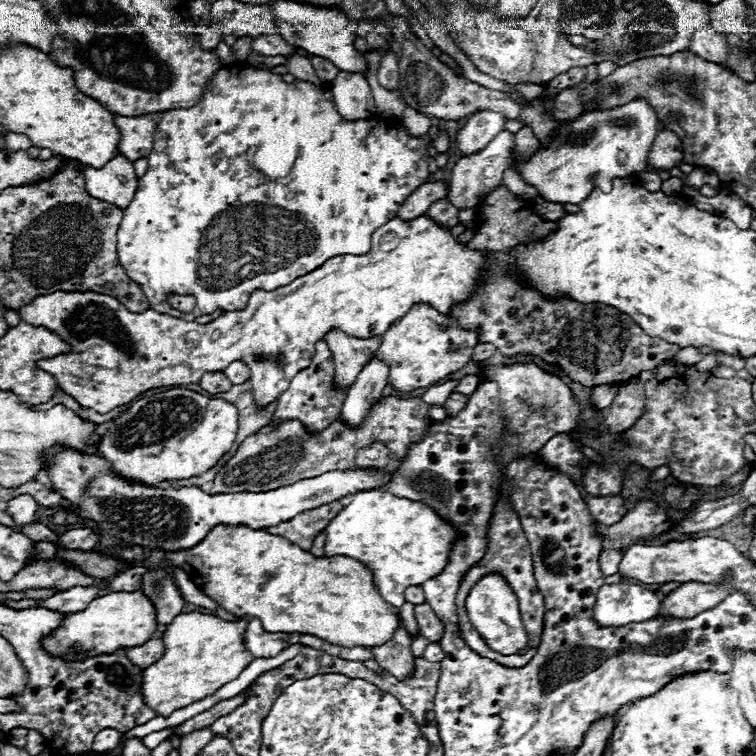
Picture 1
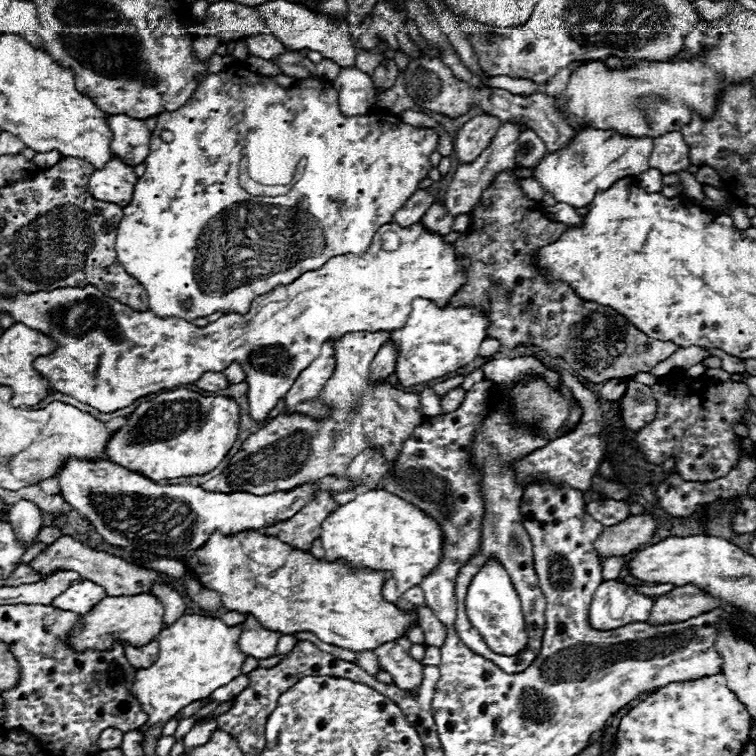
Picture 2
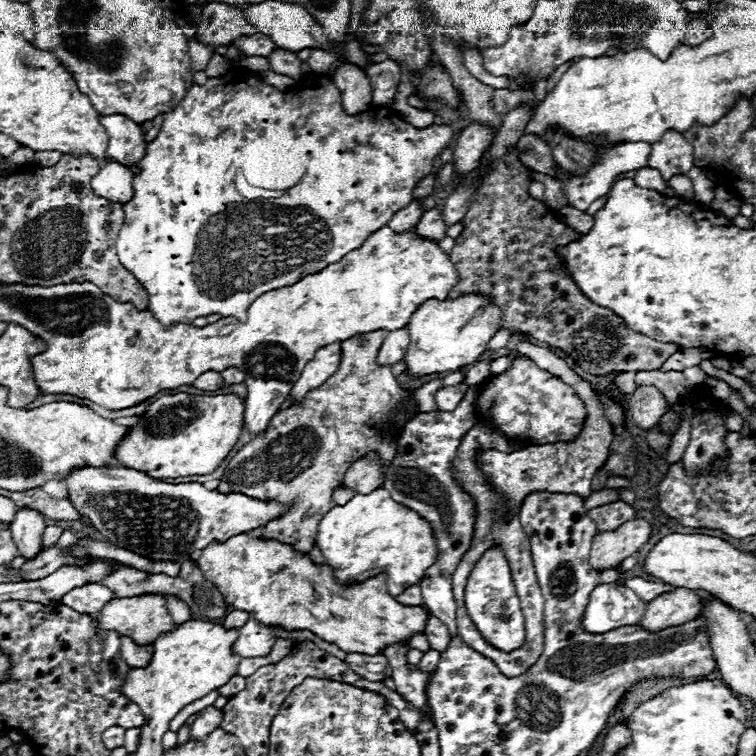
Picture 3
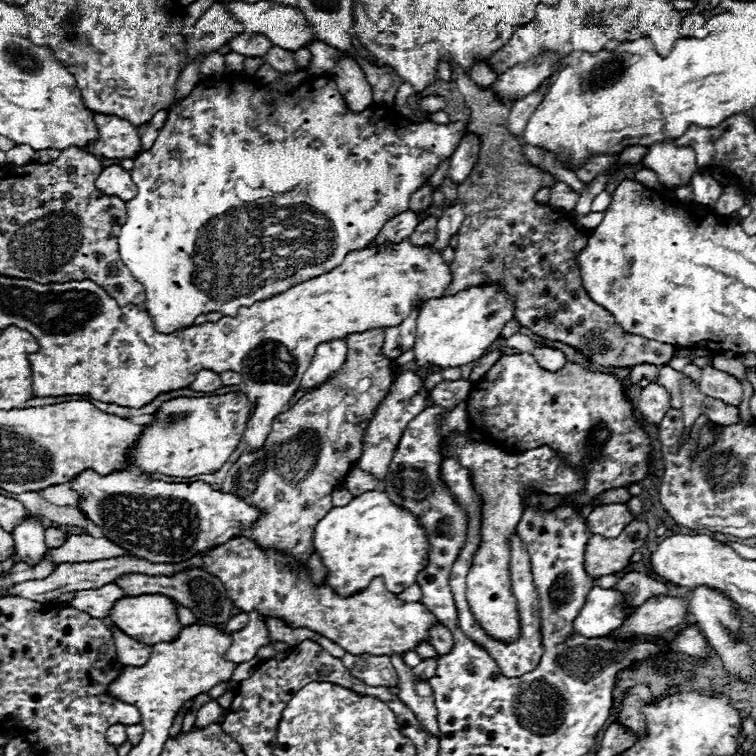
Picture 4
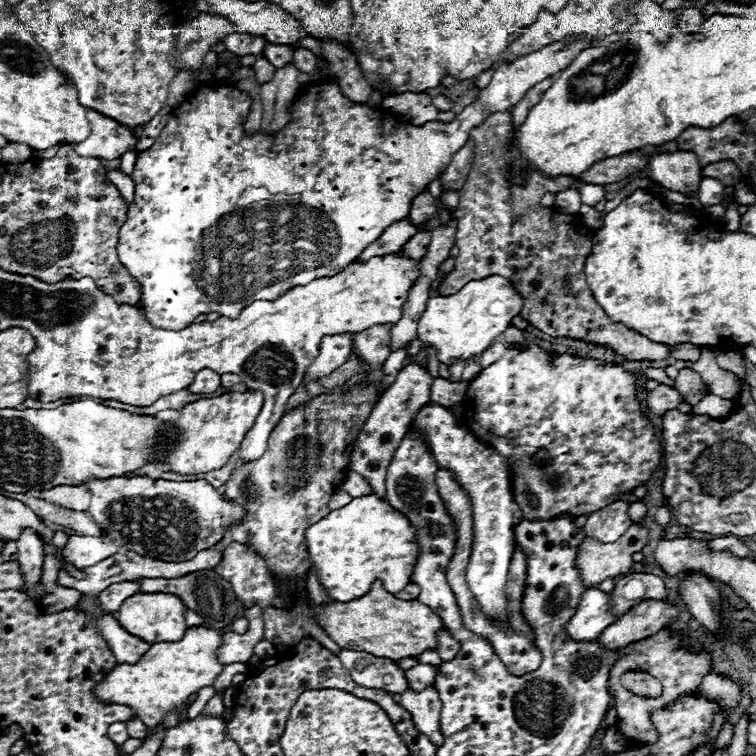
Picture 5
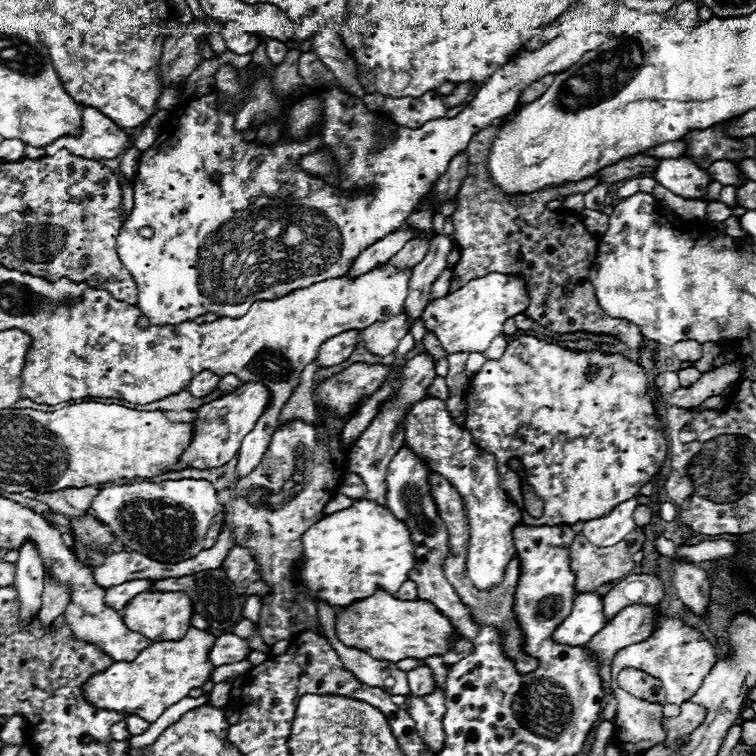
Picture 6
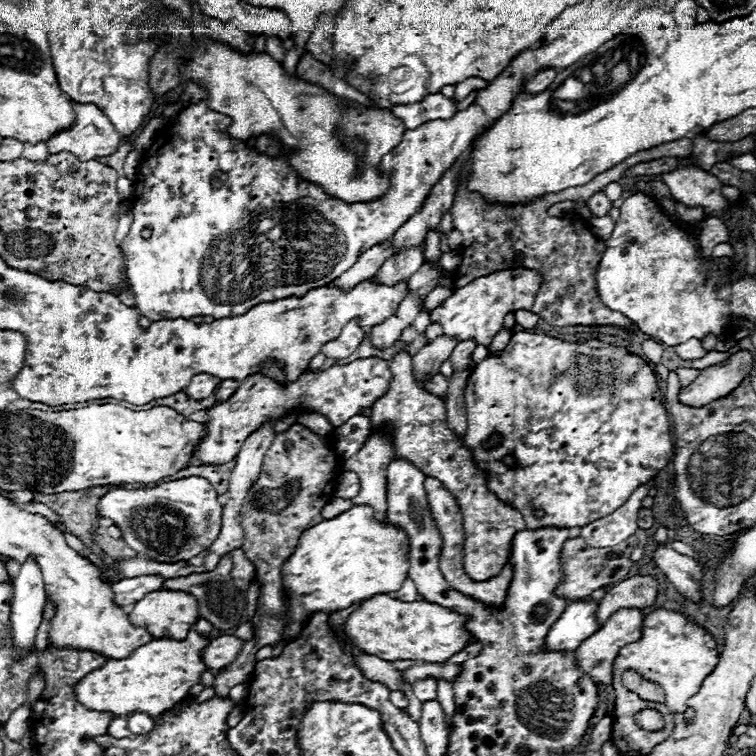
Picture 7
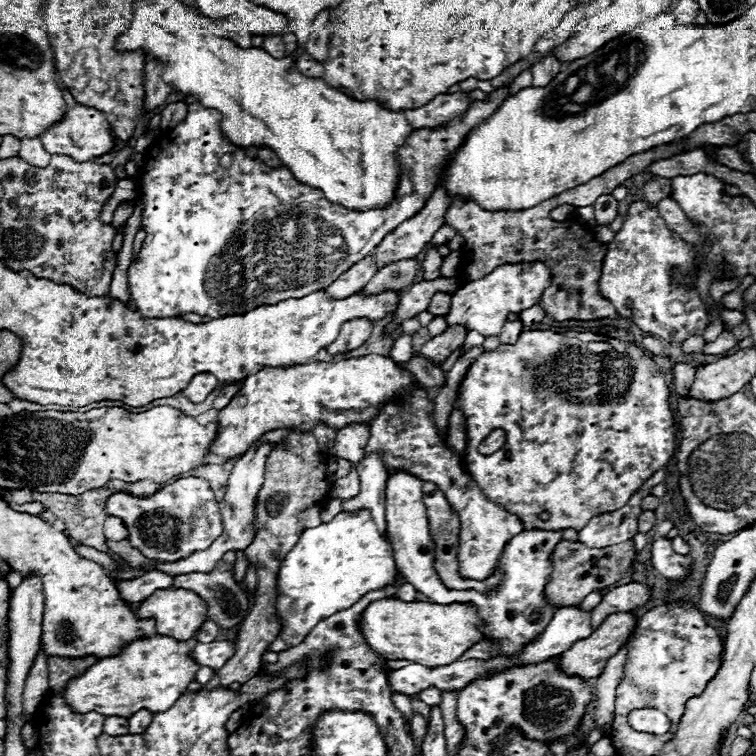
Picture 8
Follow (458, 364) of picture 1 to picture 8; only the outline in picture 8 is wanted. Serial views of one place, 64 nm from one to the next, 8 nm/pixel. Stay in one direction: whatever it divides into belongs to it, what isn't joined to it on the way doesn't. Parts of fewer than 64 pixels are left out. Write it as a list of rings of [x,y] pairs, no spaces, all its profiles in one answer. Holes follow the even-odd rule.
[[[520,262],[520,264],[498,266],[492,274],[468,282],[452,294],[452,308],[450,314],[446,314],[448,326],[466,324],[468,330],[476,330],[484,336],[500,334],[502,326],[508,320],[508,314],[520,314],[522,310],[538,304],[544,290],[550,284],[552,284],[552,274],[544,262]]]

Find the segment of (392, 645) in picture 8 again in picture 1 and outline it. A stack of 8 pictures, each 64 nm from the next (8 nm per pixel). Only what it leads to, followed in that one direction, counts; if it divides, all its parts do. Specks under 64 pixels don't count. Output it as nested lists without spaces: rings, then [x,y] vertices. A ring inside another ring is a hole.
[[[216,526],[210,534],[190,550],[168,554],[170,562],[186,570],[196,586],[204,590],[212,600],[218,602],[230,614],[258,618],[266,632],[284,634],[314,634],[332,642],[336,646],[380,646],[392,640],[396,628],[400,626],[396,608],[382,600],[378,586],[374,584],[374,574],[360,562],[348,556],[316,558],[310,552],[292,546],[284,538],[276,538],[266,530],[252,530],[248,526]]]

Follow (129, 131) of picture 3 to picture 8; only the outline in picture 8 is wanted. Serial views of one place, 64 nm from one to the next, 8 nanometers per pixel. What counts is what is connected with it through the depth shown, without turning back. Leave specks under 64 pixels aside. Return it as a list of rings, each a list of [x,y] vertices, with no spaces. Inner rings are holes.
[[[60,84],[60,88],[62,88],[64,102],[66,102],[66,112],[64,112],[64,118],[60,122],[56,122],[54,126],[50,126],[48,130],[44,130],[38,136],[42,146],[50,154],[64,154],[64,156],[76,158],[76,162],[86,162],[94,156],[102,156],[102,154],[110,152],[114,148],[114,142],[112,142],[112,136],[110,136],[110,124],[108,124],[106,116],[102,112],[94,110],[94,108],[78,104],[62,84]]]

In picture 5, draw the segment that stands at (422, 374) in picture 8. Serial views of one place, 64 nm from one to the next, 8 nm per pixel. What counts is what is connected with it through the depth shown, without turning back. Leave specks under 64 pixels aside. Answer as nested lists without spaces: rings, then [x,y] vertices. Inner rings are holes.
[[[436,378],[432,382],[430,400],[438,402],[438,404],[442,404],[446,408],[450,408],[452,404],[464,400],[466,388],[468,388],[468,382],[448,382],[444,378]]]

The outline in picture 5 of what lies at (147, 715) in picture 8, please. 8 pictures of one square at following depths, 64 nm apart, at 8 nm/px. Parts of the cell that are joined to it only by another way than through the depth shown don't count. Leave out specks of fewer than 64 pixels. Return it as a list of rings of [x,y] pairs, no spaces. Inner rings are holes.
[[[134,718],[132,722],[128,722],[128,734],[130,738],[144,738],[146,736],[146,726],[144,722],[140,722],[140,718]]]

